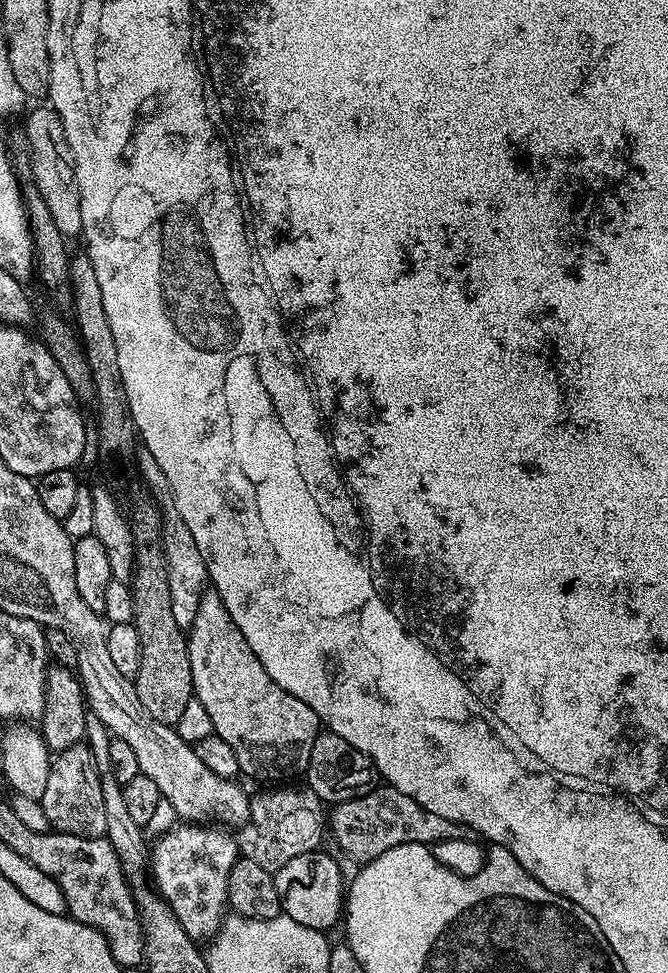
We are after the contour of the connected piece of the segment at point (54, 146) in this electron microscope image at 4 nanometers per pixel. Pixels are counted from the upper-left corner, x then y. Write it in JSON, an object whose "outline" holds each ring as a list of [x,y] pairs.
{"outline":[[[50,106],[36,108],[27,113],[28,121],[22,124],[26,138],[30,142],[30,162],[32,163],[32,181],[38,186],[51,217],[58,230],[66,238],[79,237],[84,231],[82,226],[82,198],[78,194],[78,182],[72,165],[70,146],[58,114]]]}

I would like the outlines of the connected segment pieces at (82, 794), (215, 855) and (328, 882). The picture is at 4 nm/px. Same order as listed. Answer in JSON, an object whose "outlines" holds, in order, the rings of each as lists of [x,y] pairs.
{"outlines":[[[[81,742],[64,752],[55,753],[50,778],[46,778],[46,790],[39,802],[55,831],[79,836],[104,836],[106,810],[102,802],[100,775],[87,743]]],[[[180,822],[163,832],[161,836],[155,837],[150,848],[150,876],[154,881],[154,887],[171,906],[182,930],[186,930],[186,934],[197,942],[211,941],[226,919],[230,870],[241,855],[235,838],[228,832],[231,831],[227,827],[213,826],[208,822]]],[[[315,850],[291,858],[286,866],[274,873],[281,913],[315,932],[334,927],[339,918],[341,921],[346,908],[346,876],[344,880],[339,862],[322,851]]]]}

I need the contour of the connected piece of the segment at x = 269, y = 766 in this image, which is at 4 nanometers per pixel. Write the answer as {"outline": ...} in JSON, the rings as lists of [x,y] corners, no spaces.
{"outline":[[[205,590],[202,594],[192,627],[187,629],[186,639],[194,698],[202,702],[206,714],[210,714],[213,733],[220,736],[222,742],[227,742],[230,750],[234,750],[241,773],[245,777],[253,776],[256,780],[284,780],[299,772],[300,775],[307,773],[310,750],[314,750],[314,738],[322,731],[318,714],[314,714],[306,702],[282,690],[282,686],[278,686],[278,682],[266,674],[262,662],[258,662],[246,638],[242,638],[242,630],[234,626],[234,618],[230,618],[222,598],[215,590]]]}

